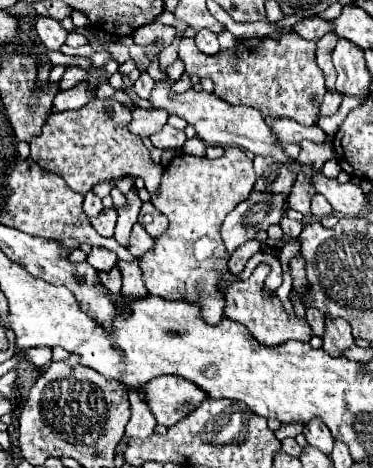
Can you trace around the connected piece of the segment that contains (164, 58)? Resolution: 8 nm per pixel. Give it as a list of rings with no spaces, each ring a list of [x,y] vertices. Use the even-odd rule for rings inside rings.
[[[178,35],[178,37],[174,39],[174,43],[160,53],[160,67],[162,67],[162,73],[164,73],[164,75],[166,75],[166,69],[178,59],[178,41],[180,41],[180,37],[182,37],[182,35]]]

